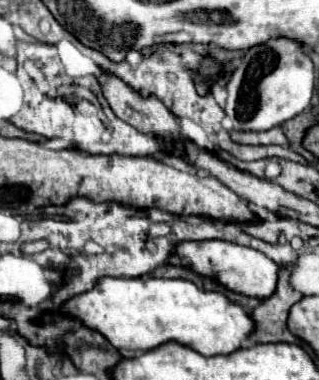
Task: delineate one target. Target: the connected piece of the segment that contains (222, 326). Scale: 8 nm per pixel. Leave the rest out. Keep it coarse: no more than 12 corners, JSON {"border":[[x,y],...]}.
{"border":[[99,279],[61,311],[119,351],[241,349],[249,309],[187,279]]}

